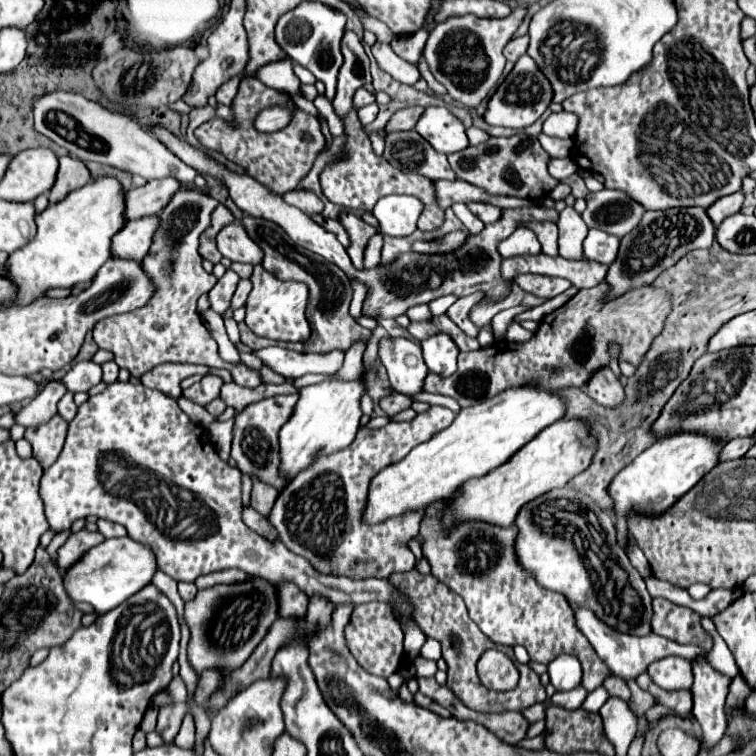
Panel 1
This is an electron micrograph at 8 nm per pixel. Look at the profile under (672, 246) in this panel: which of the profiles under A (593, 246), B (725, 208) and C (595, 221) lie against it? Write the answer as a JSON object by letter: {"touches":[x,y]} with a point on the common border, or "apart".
{"A":{"touches":[617,252]},"B":{"touches":[710,218]},"C":{"touches":[635,225]}}

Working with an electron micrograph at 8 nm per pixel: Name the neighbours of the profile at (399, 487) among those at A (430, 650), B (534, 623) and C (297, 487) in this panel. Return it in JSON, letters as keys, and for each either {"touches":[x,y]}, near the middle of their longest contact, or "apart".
{"A":"apart","B":{"touches":[433,502]},"C":{"touches":[396,463]}}

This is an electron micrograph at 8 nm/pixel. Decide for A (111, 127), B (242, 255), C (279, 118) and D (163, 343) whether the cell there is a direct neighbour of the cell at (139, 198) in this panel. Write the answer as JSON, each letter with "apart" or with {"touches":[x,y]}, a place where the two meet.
{"A":{"touches":[167,177]},"B":"apart","C":"apart","D":{"touches":[168,202]}}

